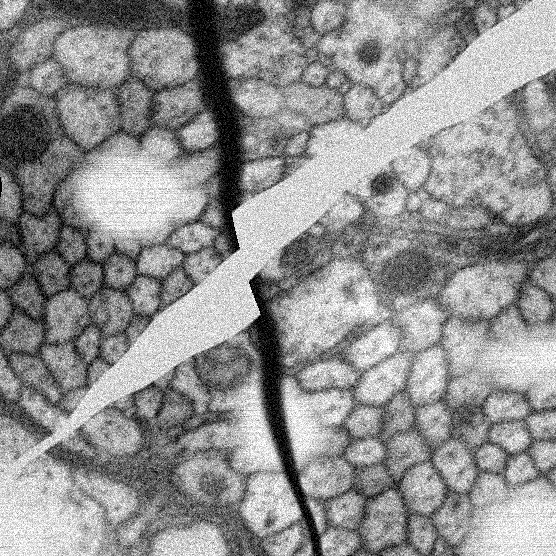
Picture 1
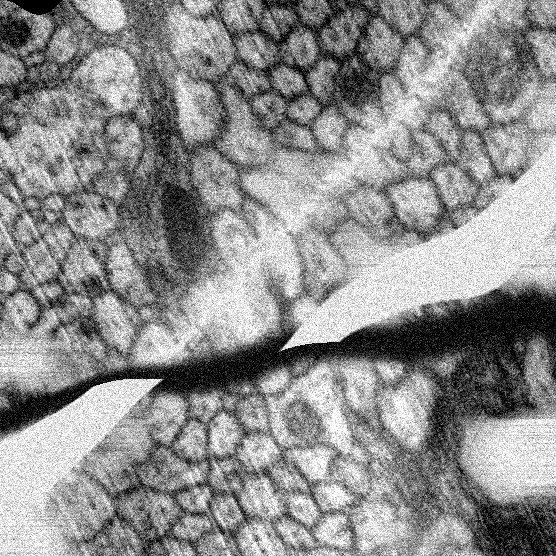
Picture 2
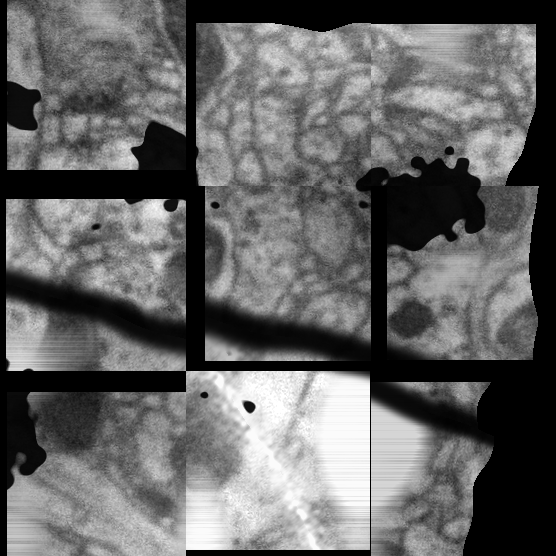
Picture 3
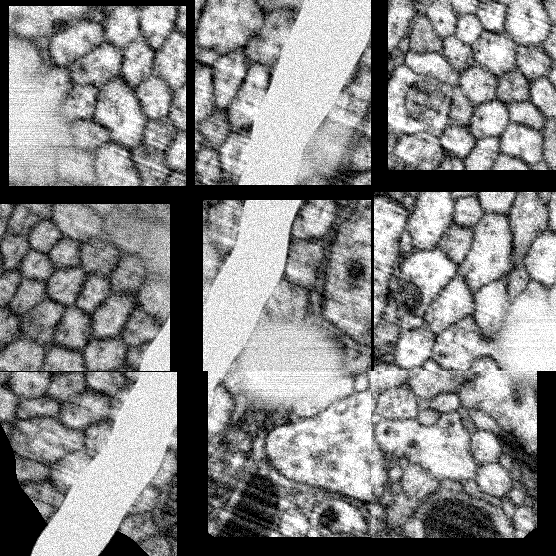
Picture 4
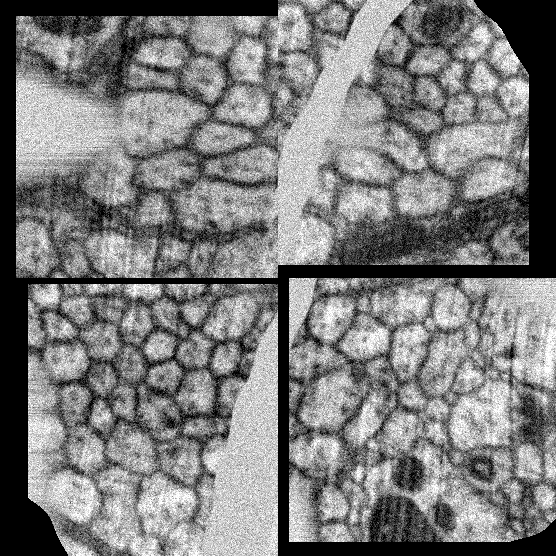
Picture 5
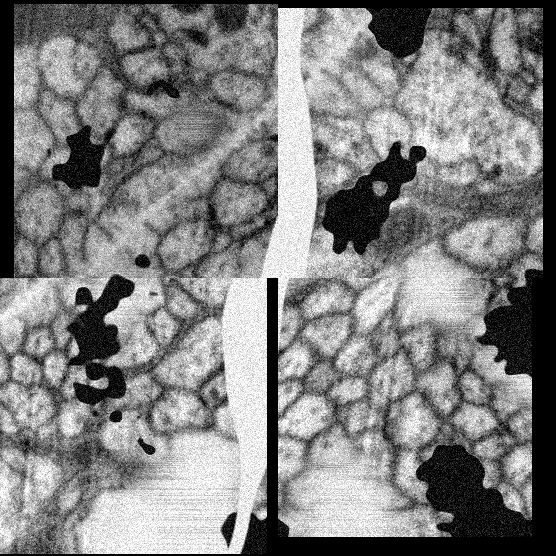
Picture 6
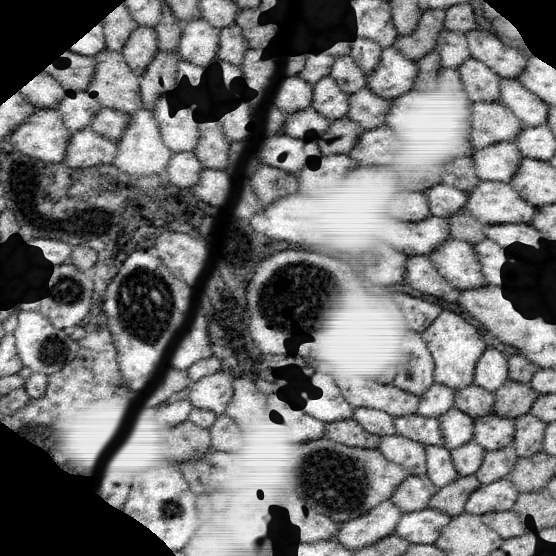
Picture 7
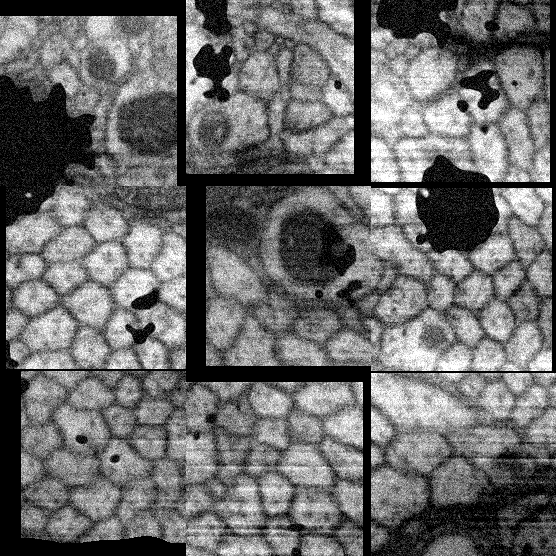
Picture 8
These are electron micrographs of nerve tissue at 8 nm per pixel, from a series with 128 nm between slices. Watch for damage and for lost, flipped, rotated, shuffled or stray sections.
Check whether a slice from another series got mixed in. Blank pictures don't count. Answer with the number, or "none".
3

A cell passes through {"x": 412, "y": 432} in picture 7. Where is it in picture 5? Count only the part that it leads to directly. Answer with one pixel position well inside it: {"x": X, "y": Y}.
{"x": 194, "y": 350}

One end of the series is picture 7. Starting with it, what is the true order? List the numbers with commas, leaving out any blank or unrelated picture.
7, 8, 4, 1, 6, 2, 5

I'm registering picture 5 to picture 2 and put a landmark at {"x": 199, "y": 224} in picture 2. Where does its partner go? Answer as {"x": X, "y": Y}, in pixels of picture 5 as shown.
{"x": 374, "y": 226}

